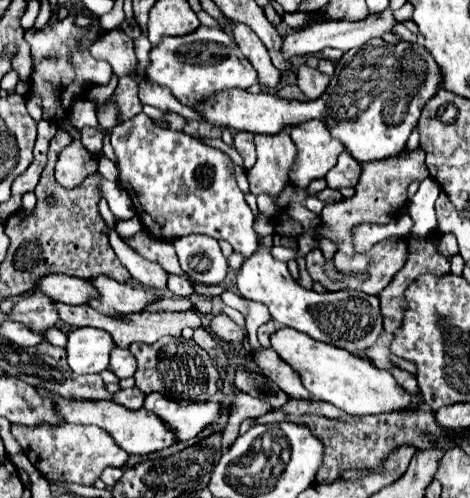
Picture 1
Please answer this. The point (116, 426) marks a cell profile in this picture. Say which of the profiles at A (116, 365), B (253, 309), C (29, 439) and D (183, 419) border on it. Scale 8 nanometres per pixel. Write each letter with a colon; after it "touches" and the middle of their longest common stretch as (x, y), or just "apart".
A: apart
B: apart
C: touches (103, 430)
D: touches (162, 421)

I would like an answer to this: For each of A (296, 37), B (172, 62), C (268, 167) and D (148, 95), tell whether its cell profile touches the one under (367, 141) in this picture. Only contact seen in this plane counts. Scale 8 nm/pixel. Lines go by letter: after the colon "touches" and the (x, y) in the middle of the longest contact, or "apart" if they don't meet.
A: touches (364, 44)
B: touches (218, 94)
C: touches (270, 135)
D: touches (200, 113)

